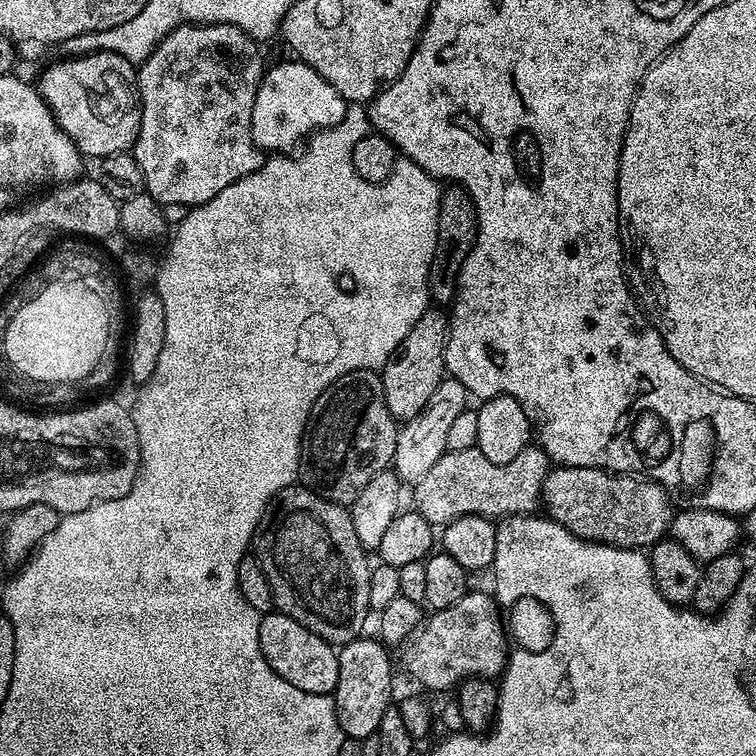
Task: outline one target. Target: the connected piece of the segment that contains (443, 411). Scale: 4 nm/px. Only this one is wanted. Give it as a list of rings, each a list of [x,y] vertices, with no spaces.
[[[446,378],[438,386],[438,390],[430,394],[430,402],[426,402],[421,412],[399,429],[394,471],[405,485],[415,485],[422,478],[422,474],[429,472],[430,466],[434,466],[434,462],[438,462],[438,458],[442,458],[448,451],[446,438],[450,425],[454,418],[458,418],[458,414],[462,414],[469,407],[468,400],[470,401],[470,394],[462,386],[462,382]]]

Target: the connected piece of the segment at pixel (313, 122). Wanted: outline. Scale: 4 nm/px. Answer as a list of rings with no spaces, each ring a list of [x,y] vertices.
[[[297,60],[282,62],[261,77],[252,111],[252,137],[256,147],[267,152],[290,152],[301,142],[322,128],[329,128],[344,120],[347,101],[308,64]]]

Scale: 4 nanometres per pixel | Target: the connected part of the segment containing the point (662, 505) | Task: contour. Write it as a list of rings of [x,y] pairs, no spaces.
[[[556,466],[549,471],[548,476],[544,479],[544,485],[540,491],[543,511],[549,520],[556,520],[564,527],[565,532],[574,533],[578,539],[586,540],[590,544],[609,544],[611,548],[635,548],[637,550],[651,549],[653,544],[657,544],[659,540],[665,539],[666,533],[669,531],[672,517],[674,515],[674,507],[672,508],[672,500],[669,489],[663,484],[656,483],[651,478],[641,478],[636,474],[621,474],[619,472],[610,472],[606,468],[565,468]]]

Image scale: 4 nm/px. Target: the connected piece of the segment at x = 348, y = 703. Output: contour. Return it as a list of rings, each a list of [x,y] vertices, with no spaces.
[[[357,638],[339,649],[338,686],[334,693],[338,722],[349,740],[364,740],[380,731],[380,723],[392,700],[392,660],[379,639]]]

